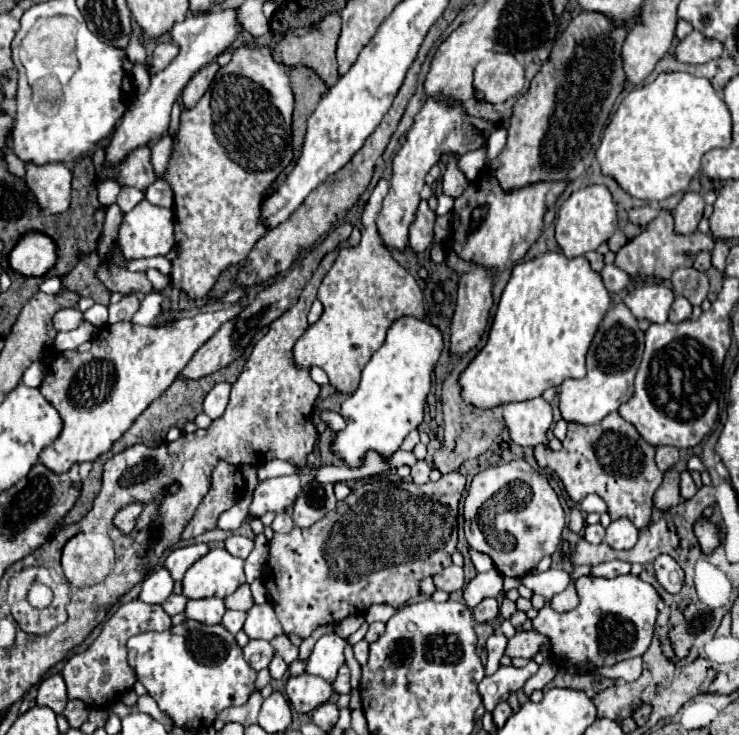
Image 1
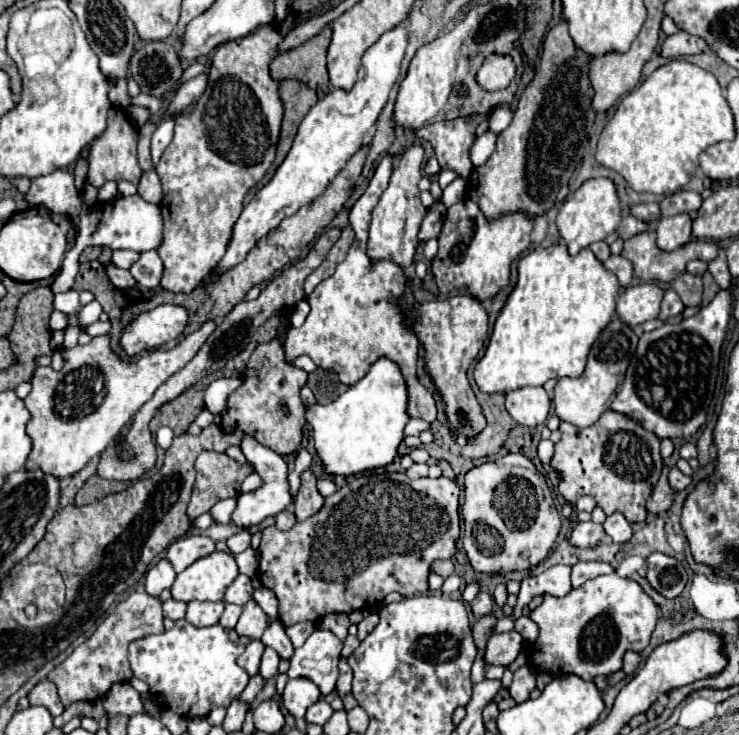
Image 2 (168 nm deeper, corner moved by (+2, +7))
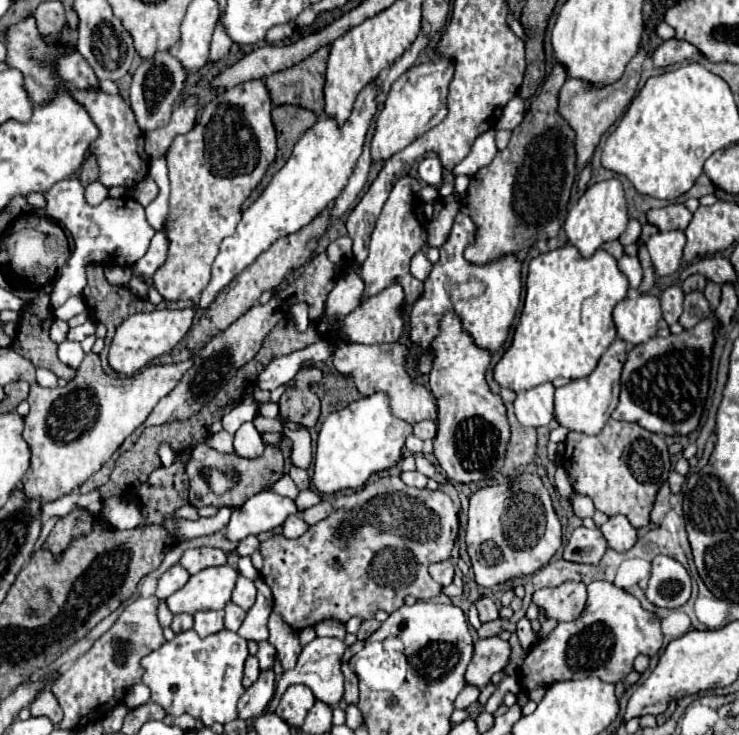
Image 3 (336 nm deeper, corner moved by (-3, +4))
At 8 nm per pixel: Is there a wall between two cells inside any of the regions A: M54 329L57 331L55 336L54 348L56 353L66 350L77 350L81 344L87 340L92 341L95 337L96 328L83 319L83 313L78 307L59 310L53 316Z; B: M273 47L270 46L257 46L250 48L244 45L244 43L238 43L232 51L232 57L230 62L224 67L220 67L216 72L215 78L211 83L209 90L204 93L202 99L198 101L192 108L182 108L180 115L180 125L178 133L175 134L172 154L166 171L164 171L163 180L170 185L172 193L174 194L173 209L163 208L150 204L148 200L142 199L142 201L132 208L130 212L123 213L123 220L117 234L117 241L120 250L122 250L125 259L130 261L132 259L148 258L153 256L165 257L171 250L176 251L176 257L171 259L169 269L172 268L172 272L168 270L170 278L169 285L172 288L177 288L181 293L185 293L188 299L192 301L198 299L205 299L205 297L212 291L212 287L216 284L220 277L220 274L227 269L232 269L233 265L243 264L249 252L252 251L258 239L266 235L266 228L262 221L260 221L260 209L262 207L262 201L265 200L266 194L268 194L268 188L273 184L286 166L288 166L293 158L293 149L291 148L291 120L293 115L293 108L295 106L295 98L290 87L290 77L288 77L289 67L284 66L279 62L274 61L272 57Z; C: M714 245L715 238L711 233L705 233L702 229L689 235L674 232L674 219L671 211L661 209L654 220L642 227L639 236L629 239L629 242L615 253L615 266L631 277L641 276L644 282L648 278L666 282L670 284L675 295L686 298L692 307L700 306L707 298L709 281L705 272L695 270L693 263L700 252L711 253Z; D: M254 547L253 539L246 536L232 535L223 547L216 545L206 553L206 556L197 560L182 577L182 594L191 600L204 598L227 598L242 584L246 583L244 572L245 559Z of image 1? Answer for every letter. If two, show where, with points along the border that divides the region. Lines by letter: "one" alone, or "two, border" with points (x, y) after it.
A: two, border (84, 320), (73, 329), (57, 332)
B: two, border (173, 209), (173, 229), (173, 248)
C: two, border (692, 267), (678, 267), (671, 274), (668, 282)
D: two, border (223, 548), (233, 555), (244, 559)

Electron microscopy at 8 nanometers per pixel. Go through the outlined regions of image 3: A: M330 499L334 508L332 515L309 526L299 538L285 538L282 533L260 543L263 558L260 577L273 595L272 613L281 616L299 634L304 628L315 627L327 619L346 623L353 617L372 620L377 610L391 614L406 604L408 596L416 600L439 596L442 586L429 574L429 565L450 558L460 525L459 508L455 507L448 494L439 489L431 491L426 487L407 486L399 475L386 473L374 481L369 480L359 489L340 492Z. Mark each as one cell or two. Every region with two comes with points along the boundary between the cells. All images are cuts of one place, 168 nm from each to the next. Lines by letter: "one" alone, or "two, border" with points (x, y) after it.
A: one

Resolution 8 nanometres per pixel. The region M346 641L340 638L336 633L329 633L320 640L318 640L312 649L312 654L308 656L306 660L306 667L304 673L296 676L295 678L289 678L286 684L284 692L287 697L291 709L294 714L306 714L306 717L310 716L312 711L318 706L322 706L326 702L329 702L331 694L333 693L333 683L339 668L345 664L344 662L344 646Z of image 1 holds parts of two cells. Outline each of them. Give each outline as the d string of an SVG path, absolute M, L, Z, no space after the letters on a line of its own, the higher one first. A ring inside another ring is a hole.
M329 633L318 640L312 649L312 654L306 660L304 673L320 676L333 685L339 668L344 662L344 646L346 641L336 633Z
M303 673L287 681L284 695L296 715L300 712L310 716L318 706L329 702L333 693L333 685L320 676Z

